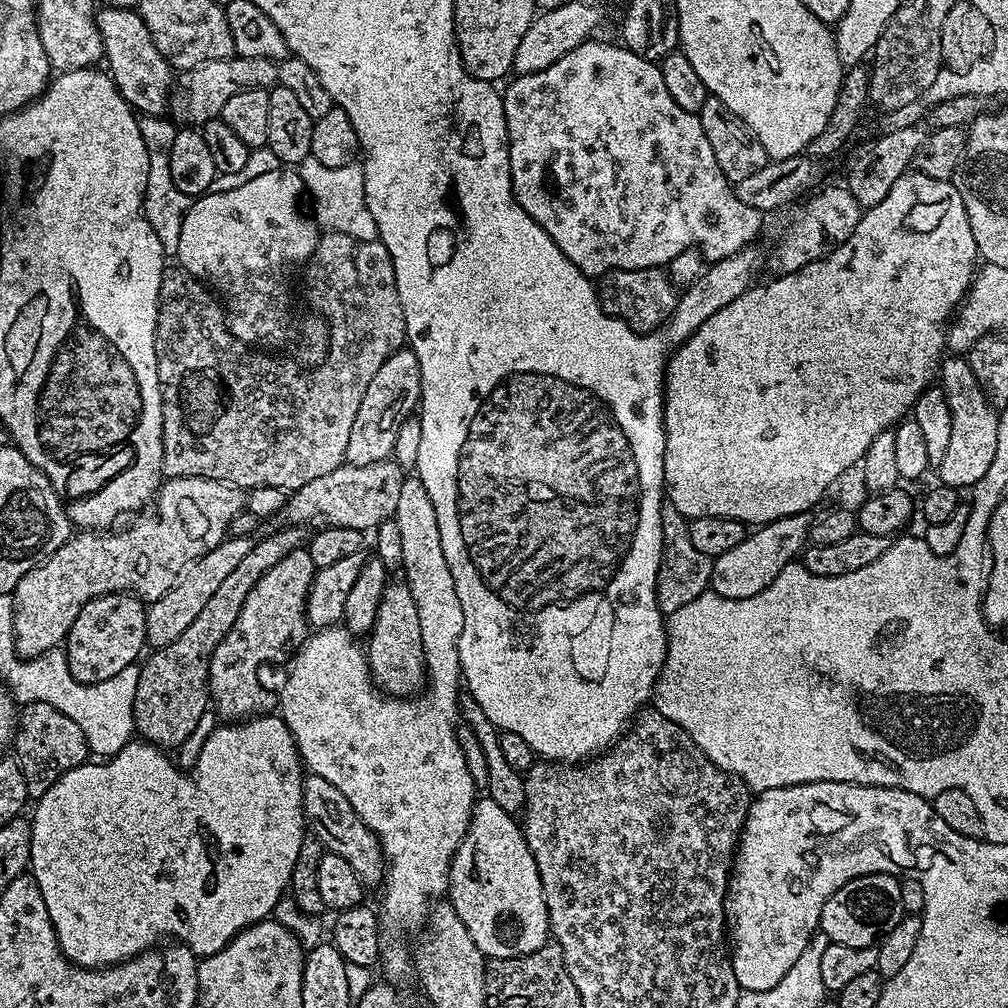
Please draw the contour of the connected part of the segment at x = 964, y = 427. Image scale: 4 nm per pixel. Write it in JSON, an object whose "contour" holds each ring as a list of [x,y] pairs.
{"contour":[[[948,354],[943,357],[938,384],[946,394],[951,419],[950,443],[946,455],[938,465],[938,480],[939,483],[957,490],[965,490],[964,488],[968,487],[971,489],[979,485],[994,462],[994,454],[998,454],[1000,412],[988,401],[988,395],[982,390],[978,378],[974,376],[974,370],[963,355]]]}

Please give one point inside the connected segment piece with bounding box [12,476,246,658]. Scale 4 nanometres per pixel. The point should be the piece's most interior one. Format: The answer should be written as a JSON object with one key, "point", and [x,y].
{"point":[190,515]}

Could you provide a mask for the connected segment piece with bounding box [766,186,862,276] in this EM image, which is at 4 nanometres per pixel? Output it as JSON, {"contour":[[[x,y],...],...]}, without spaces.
{"contour":[[[846,186],[819,192],[811,197],[813,200],[805,206],[804,213],[793,222],[792,229],[785,234],[784,241],[776,248],[776,253],[767,257],[767,271],[772,271],[776,276],[785,276],[794,270],[802,270],[802,266],[810,262],[823,260],[838,246],[842,246],[842,242],[846,242],[850,234],[854,234],[854,226],[858,226],[862,215],[862,209],[854,194],[850,194]]]}

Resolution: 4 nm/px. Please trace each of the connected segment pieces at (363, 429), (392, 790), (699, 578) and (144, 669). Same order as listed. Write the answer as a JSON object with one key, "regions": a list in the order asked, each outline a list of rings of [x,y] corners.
{"regions":[[[[402,347],[390,354],[378,374],[370,378],[370,386],[366,386],[362,406],[358,406],[358,415],[354,418],[354,430],[350,430],[350,442],[346,442],[345,461],[354,466],[370,466],[370,462],[389,459],[394,442],[398,442],[398,430],[402,430],[402,422],[417,411],[421,394],[422,370],[418,358],[411,347]]],[[[415,474],[405,475],[404,481],[402,482],[402,494],[398,494],[398,510],[394,517],[398,530],[402,533],[402,562],[404,567],[402,569],[403,579],[406,581],[408,588],[412,592],[412,597],[414,602],[418,606],[418,622],[421,626],[422,632],[422,646],[424,647],[424,667],[426,669],[426,684],[427,687],[423,689],[422,694],[413,695],[411,698],[405,698],[402,696],[389,696],[380,691],[375,684],[372,683],[372,675],[368,672],[368,658],[363,647],[360,648],[358,645],[357,637],[353,636],[351,632],[348,631],[347,627],[344,626],[333,626],[331,628],[321,628],[319,630],[313,631],[311,635],[308,636],[306,641],[301,645],[295,655],[292,656],[290,660],[290,665],[292,669],[288,672],[288,677],[284,680],[284,689],[279,689],[278,692],[278,714],[284,719],[284,722],[290,734],[294,738],[296,743],[296,749],[300,752],[300,759],[307,771],[313,776],[321,776],[326,778],[326,782],[330,782],[330,786],[335,786],[337,790],[342,790],[342,794],[346,796],[346,802],[350,802],[350,806],[354,810],[354,814],[358,814],[358,818],[362,818],[362,822],[366,822],[368,829],[380,839],[380,848],[384,852],[384,863],[386,865],[386,871],[382,876],[382,889],[384,888],[384,897],[381,898],[380,904],[384,907],[384,912],[382,911],[382,924],[385,929],[388,928],[396,936],[404,936],[407,932],[416,932],[419,933],[421,929],[425,927],[426,921],[428,919],[429,911],[437,898],[443,897],[448,890],[448,875],[450,874],[450,866],[452,865],[452,856],[458,850],[458,846],[463,842],[465,834],[468,832],[468,827],[472,821],[472,809],[475,808],[476,802],[478,799],[478,787],[476,786],[474,779],[470,776],[470,772],[467,770],[466,758],[463,757],[462,747],[459,745],[458,738],[456,737],[456,729],[458,727],[458,713],[460,711],[460,693],[462,691],[462,673],[460,670],[460,658],[458,656],[458,642],[460,641],[460,635],[462,634],[462,626],[464,625],[464,619],[462,618],[462,602],[458,602],[458,590],[454,586],[454,578],[450,574],[450,566],[446,566],[446,556],[442,554],[442,534],[438,534],[438,514],[434,510],[434,502],[430,502],[430,494],[426,494],[426,486],[422,486],[419,476]]],[[[667,502],[661,503],[660,506],[660,531],[662,551],[660,569],[656,571],[656,601],[661,612],[667,614],[686,606],[686,602],[694,602],[694,598],[709,591],[714,560],[702,554],[690,542],[686,517],[674,505]]],[[[280,526],[277,532],[257,539],[250,554],[246,554],[240,565],[218,585],[218,590],[206,601],[206,607],[198,613],[198,618],[186,626],[186,631],[174,638],[170,646],[155,649],[151,653],[153,656],[140,664],[138,694],[134,694],[134,722],[139,739],[155,744],[161,750],[172,750],[168,748],[186,743],[195,734],[204,711],[210,708],[208,671],[214,650],[238,622],[242,602],[246,602],[258,578],[262,578],[270,566],[278,566],[278,562],[292,551],[305,547],[304,532],[300,526]]]]}

